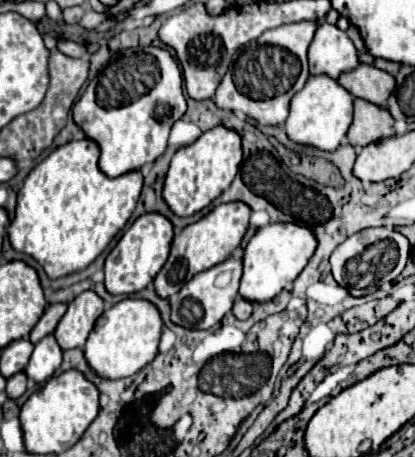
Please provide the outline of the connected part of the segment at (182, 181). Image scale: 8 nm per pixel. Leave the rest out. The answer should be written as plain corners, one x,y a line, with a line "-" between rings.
214,126
206,130
196,142
182,146
174,154
170,170
166,174
162,196
174,214
192,216
194,212
200,212
204,206
208,206
216,196
220,196
232,184
240,168
240,162
242,162
240,134
226,126

